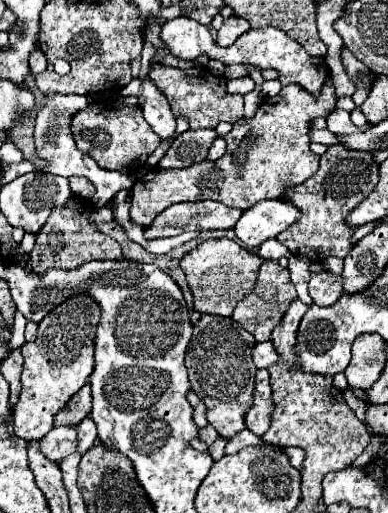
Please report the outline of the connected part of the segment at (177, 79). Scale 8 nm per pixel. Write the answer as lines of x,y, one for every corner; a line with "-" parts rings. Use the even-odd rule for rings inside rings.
155,63
149,77
159,83
159,89
167,95
171,111
175,117
185,117
189,129
217,127
217,123
235,123
243,115
243,95
227,95
227,79
223,75
211,75
209,67
177,69

